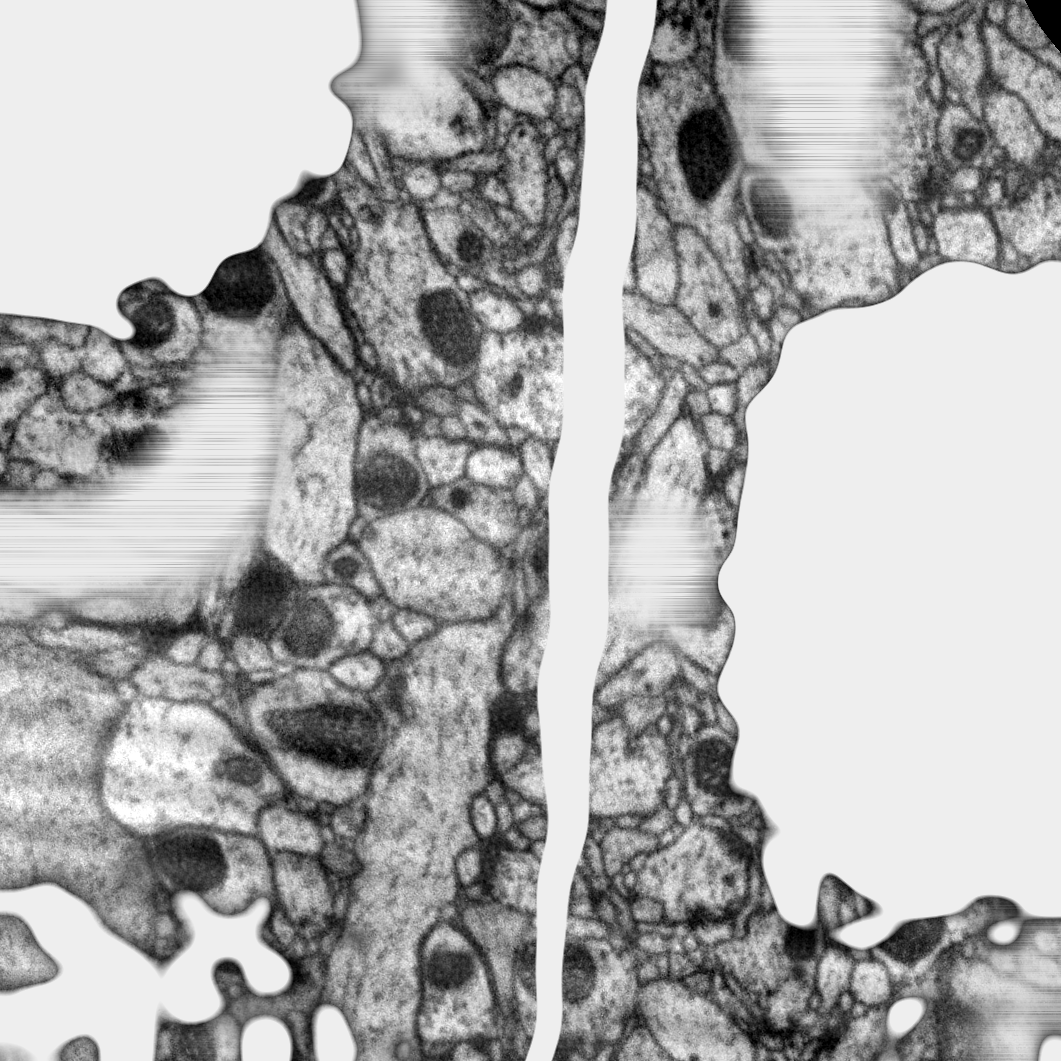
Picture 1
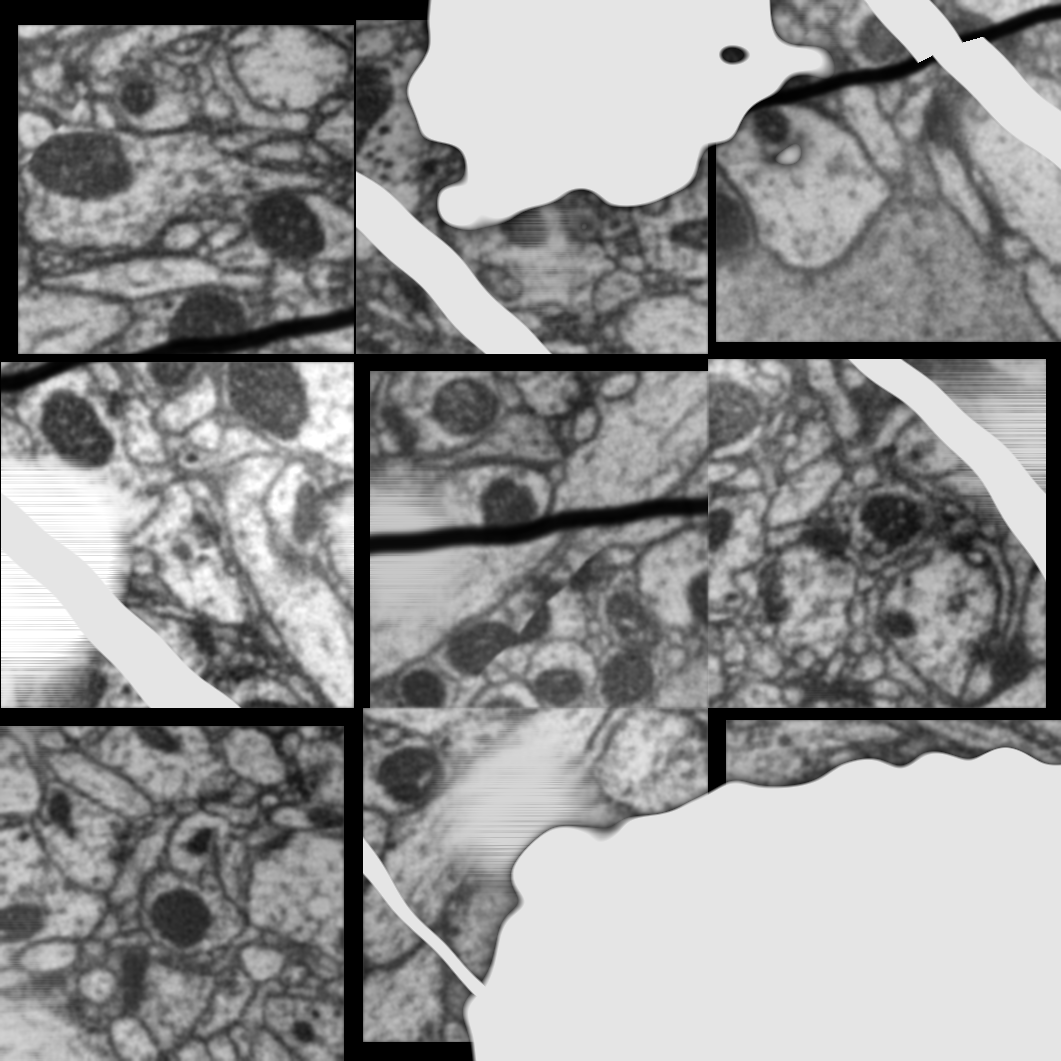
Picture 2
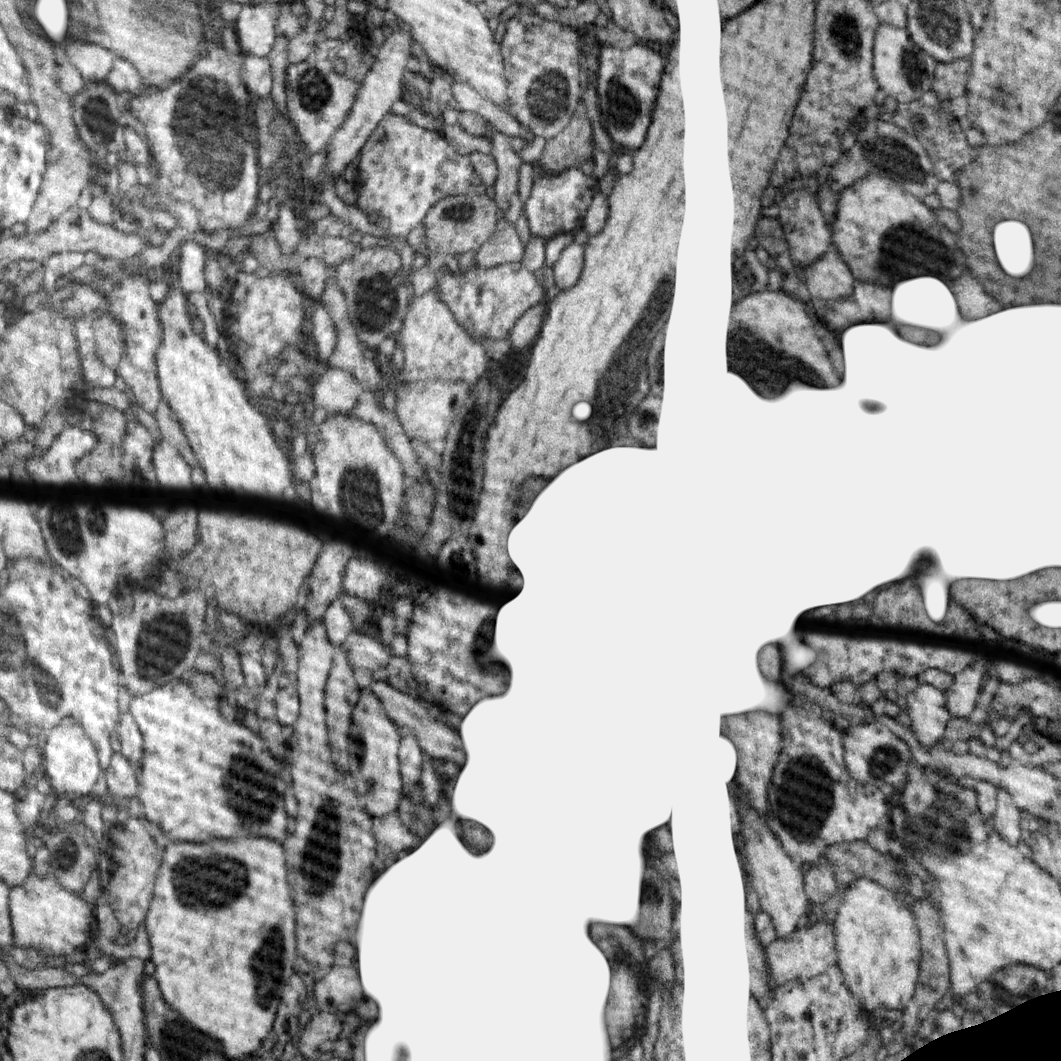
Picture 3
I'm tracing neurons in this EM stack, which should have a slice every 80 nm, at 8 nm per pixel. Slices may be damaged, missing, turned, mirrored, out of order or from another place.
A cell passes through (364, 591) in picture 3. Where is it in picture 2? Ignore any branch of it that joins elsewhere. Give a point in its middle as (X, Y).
(194, 1055)

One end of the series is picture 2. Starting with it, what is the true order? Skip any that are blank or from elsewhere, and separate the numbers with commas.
2, 1, 3

